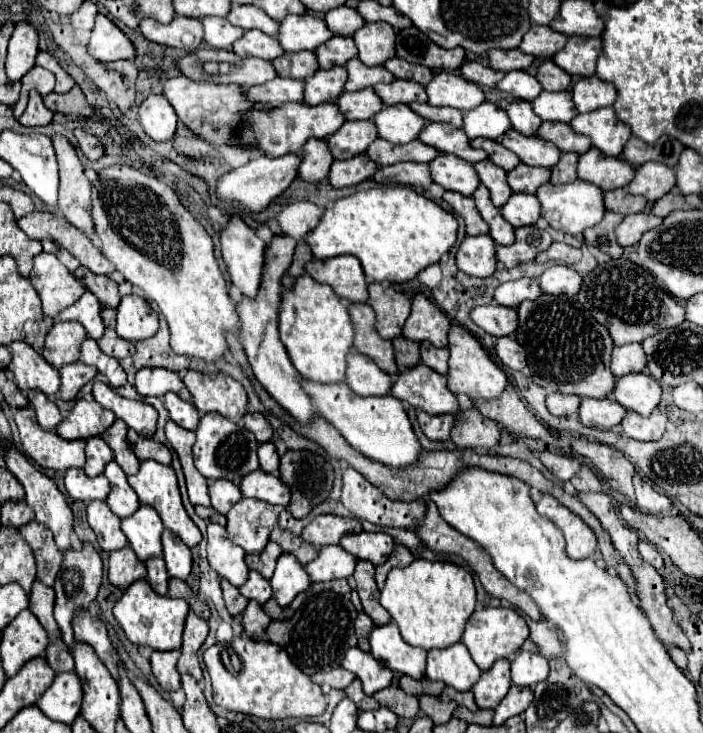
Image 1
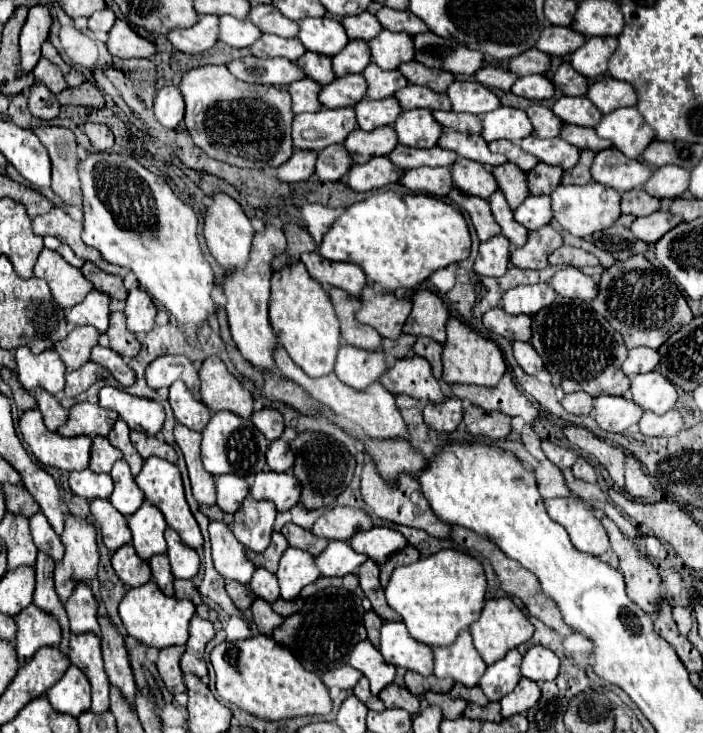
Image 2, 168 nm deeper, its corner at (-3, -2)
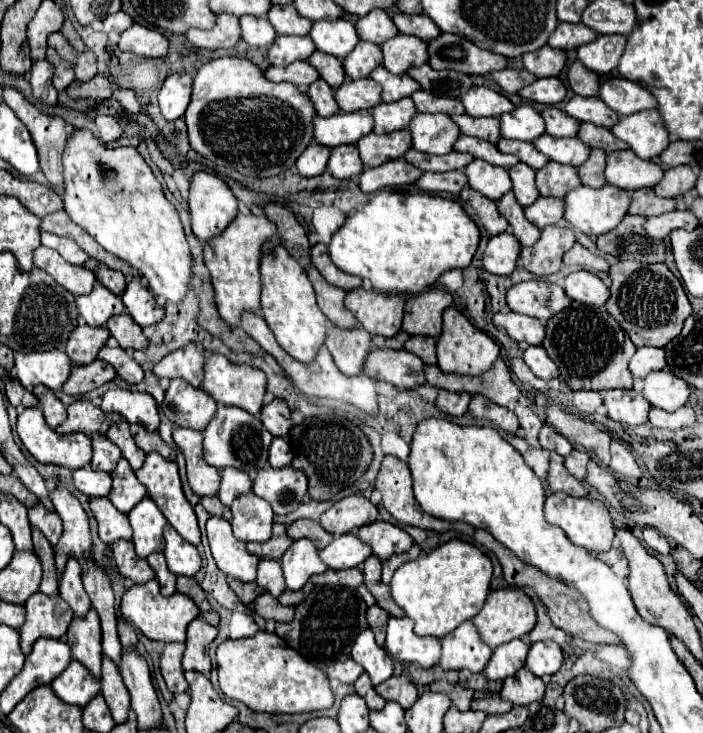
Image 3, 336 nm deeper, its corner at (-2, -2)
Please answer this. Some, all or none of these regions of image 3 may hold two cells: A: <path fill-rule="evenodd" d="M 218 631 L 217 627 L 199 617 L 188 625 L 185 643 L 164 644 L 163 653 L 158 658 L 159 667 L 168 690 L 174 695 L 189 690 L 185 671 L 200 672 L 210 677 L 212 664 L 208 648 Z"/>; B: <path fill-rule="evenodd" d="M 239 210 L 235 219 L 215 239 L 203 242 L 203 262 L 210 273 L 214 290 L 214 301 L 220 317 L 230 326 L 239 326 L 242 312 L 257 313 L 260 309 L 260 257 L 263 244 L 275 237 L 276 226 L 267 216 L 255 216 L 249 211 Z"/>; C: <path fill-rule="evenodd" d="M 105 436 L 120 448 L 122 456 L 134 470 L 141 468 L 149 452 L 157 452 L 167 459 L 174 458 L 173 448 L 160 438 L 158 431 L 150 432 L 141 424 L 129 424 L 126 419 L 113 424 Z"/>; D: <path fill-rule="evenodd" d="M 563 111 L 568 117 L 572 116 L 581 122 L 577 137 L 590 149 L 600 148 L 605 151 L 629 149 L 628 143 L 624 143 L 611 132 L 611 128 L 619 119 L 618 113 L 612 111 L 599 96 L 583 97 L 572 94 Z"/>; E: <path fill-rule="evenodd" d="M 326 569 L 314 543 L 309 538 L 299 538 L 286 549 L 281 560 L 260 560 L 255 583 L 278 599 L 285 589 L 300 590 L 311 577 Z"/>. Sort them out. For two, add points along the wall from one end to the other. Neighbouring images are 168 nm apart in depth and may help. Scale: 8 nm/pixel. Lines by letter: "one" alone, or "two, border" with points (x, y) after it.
A: two, border (185, 643), (180, 661), (181, 666), (185, 670)
B: one
C: two, border (129, 424), (128, 428), (135, 443), (146, 454)
D: two, border (581, 123), (586, 121), (610, 129)
E: two, border (279, 560), (283, 574), (287, 588)

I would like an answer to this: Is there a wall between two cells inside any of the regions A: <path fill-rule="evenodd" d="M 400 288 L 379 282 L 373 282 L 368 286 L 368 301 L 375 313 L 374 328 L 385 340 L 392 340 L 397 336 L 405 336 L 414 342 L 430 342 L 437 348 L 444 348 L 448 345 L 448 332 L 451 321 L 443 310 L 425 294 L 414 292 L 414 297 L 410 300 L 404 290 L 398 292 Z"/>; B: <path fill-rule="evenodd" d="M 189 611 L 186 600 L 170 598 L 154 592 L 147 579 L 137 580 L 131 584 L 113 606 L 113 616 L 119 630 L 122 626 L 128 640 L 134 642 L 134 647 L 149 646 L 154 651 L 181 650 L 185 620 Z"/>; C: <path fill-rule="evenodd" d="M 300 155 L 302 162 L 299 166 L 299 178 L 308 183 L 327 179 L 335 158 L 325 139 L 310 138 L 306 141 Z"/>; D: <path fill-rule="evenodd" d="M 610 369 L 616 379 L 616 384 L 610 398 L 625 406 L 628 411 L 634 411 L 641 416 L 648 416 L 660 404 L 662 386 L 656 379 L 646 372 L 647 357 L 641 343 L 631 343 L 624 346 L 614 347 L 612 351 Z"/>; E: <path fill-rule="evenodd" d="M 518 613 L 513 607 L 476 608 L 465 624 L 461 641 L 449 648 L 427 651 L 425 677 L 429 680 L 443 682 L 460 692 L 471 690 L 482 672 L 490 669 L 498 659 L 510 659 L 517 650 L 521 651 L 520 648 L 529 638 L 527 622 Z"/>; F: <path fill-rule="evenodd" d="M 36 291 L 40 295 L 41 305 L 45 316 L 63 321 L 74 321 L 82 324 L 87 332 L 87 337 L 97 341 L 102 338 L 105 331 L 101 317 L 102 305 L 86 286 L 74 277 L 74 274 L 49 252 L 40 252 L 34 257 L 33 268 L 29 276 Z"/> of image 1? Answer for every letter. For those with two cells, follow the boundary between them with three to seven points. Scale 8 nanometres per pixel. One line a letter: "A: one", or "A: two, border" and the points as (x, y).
A: two, border (411, 300), (410, 312), (401, 328), (402, 334)
B: one
C: one
D: two, border (645, 371), (626, 373), (617, 379)
E: two, border (461, 641), (471, 659), (482, 671)
F: two, border (86, 289), (71, 304), (57, 318)

